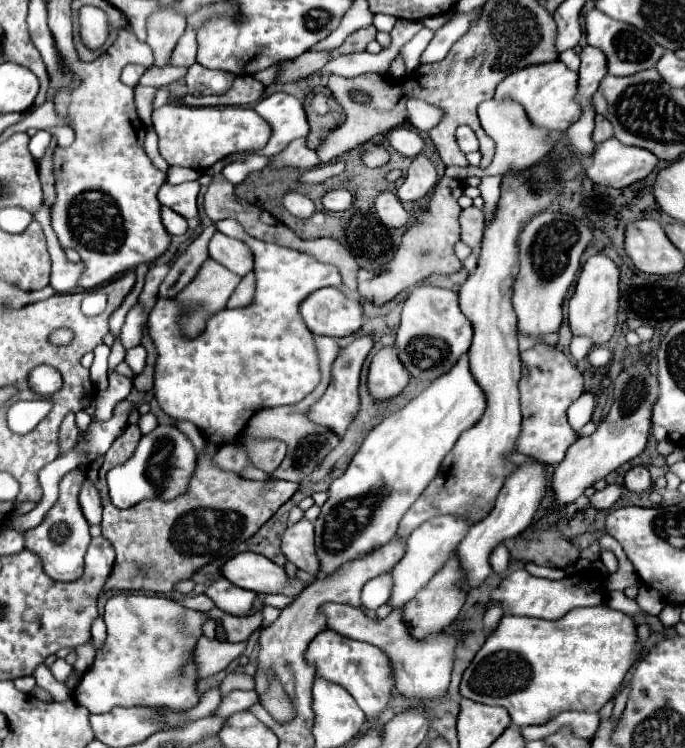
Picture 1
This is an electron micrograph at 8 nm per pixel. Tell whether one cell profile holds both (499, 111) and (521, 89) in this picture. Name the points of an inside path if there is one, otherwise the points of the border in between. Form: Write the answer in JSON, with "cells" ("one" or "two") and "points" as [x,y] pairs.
{"cells":"two","points":[[494,99],[499,102],[513,101],[516,102],[516,105],[521,105],[524,108],[528,121],[534,127],[543,129],[550,135]]}

